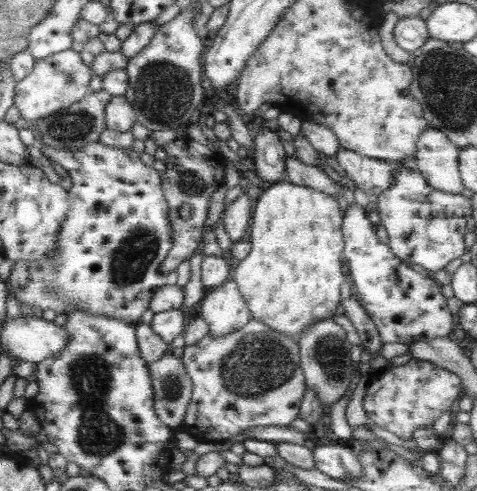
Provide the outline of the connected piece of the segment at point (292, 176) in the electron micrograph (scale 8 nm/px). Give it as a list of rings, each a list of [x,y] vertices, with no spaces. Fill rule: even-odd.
[[[296,155],[286,157],[286,173],[290,182],[301,184],[304,187],[316,188],[328,195],[344,195],[344,188],[338,182],[331,179],[324,170],[314,165],[304,165]]]

